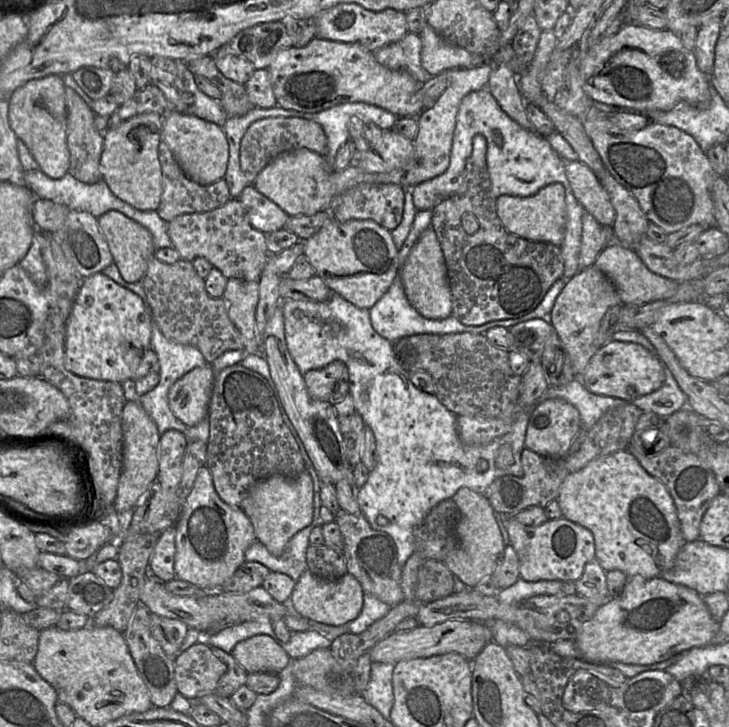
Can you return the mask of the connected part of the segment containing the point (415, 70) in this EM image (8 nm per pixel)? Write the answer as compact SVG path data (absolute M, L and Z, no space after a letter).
M408 32L402 39L374 51L374 57L381 65L392 70L409 72L420 84L433 76L421 63L422 41L418 34Z

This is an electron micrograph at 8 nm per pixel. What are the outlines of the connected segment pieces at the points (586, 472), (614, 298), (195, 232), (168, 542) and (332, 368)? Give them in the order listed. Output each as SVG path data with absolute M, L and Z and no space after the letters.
M627 450L590 461L577 472L569 473L556 498L562 518L588 529L594 538L595 559L605 571L619 570L627 577L660 577L670 570L679 550L686 543L682 537L676 507L667 488L650 476Z
M594 265L581 269L574 277L566 280L566 285L551 309L549 322L569 355L576 378L581 379L584 369L598 350L595 339L603 316L609 308L623 304L613 282Z
M230 199L223 206L208 212L182 214L167 223L167 232L173 248L182 259L193 261L196 257L206 258L213 267L219 269L224 277L237 278L245 281L258 281L269 256L266 246L266 235L253 228L247 212L238 199Z
M174 527L164 530L159 535L149 559L149 573L153 574L163 583L176 579L174 571L175 537Z
M339 361L304 373L303 378L309 395L316 400L330 401L335 383L341 374Z

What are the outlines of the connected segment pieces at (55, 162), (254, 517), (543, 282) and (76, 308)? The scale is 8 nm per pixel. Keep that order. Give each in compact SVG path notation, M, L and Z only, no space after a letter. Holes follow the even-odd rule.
M48 75L32 79L17 88L9 97L9 124L17 138L25 143L39 169L52 179L60 179L69 171L67 146L67 107L62 76Z
M308 470L291 479L273 475L255 483L241 502L240 508L250 519L256 540L274 556L281 556L290 539L313 520L313 481Z
M476 134L473 138L473 151L470 157L466 160L465 164L465 177L464 181L459 188L451 197L443 200L439 204L437 204L432 209L432 221L431 227L434 229L437 239L439 241L441 250L444 255L445 264L447 268L447 278L449 282L449 287L451 291L451 300L452 300L452 314L464 325L466 326L480 326L486 324L490 321L496 320L506 320L511 318L518 318L524 316L526 314L531 313L535 308L540 304L546 295L547 291L550 287L559 279L563 277L564 274L564 262L562 258L562 253L559 246L553 245L548 242L536 242L527 240L525 238L521 238L510 233L500 221L497 212L496 212L496 197L493 195L491 189L491 181L489 178L489 173L486 164L486 148L487 141L485 137L481 134ZM465 213L470 213L475 216L479 227L474 234L467 234L462 225L461 225L461 217Z
M102 272L95 273L87 278L81 280L78 292L74 298L71 311L69 317L66 321L65 328L65 343L64 343L64 351L65 351L65 368L74 373L77 376L81 376L84 378L95 379L95 380L103 380L103 381L112 381L119 383L128 383L132 384L132 377L135 373L144 352L146 349L151 347L151 323L148 317L148 314L143 305L142 299L132 292L131 290L122 287L117 284L114 280L104 275Z

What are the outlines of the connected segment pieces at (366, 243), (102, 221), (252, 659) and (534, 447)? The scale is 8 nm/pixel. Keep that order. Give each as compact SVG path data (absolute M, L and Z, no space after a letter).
M332 216L321 229L303 241L303 254L318 275L333 293L358 308L369 310L388 290L398 270L398 250L393 242L391 232L372 220L349 220L339 222Z
M109 211L97 220L122 278L129 283L141 281L146 274L148 262L156 251L149 230L118 211Z
M264 634L239 642L231 655L247 673L279 674L291 659L272 637Z
M560 398L543 400L530 415L524 447L544 457L565 458L579 428L580 415L571 403Z

